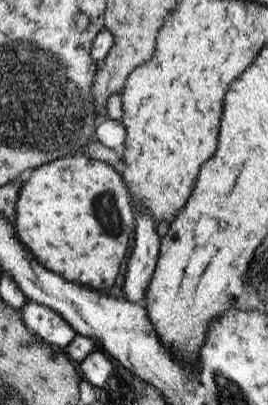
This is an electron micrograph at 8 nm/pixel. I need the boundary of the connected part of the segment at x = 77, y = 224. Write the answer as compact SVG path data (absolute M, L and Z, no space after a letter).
M85 155L62 157L34 170L18 196L16 222L20 222L20 238L32 246L32 254L36 254L36 258L40 258L40 263L48 266L49 271L64 276L70 282L86 284L103 293L114 286L120 274L130 232L134 230L134 214L128 198L128 188L119 171L110 163L86 158Z

